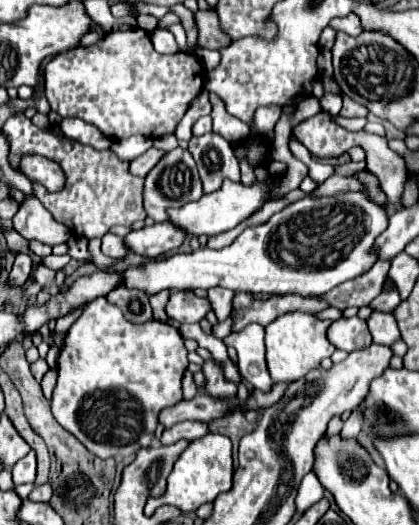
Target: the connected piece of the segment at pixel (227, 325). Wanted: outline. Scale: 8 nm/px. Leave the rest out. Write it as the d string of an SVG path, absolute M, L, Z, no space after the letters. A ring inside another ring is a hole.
M231 313L225 321L213 326L212 334L219 339L223 339L231 333L232 324L233 318Z

